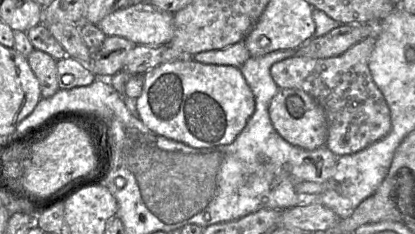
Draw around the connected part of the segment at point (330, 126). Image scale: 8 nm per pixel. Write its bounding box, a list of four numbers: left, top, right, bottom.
[270,37,391,155]

